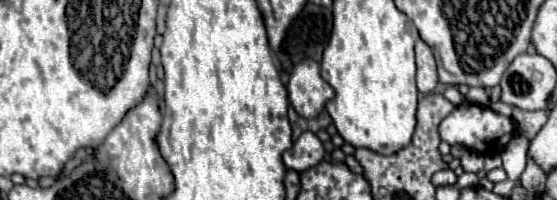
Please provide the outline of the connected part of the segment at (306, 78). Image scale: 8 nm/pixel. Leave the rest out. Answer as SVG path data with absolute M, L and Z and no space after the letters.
M306 58L290 72L290 104L304 118L316 118L326 102L334 96L332 86L320 76L320 64Z

